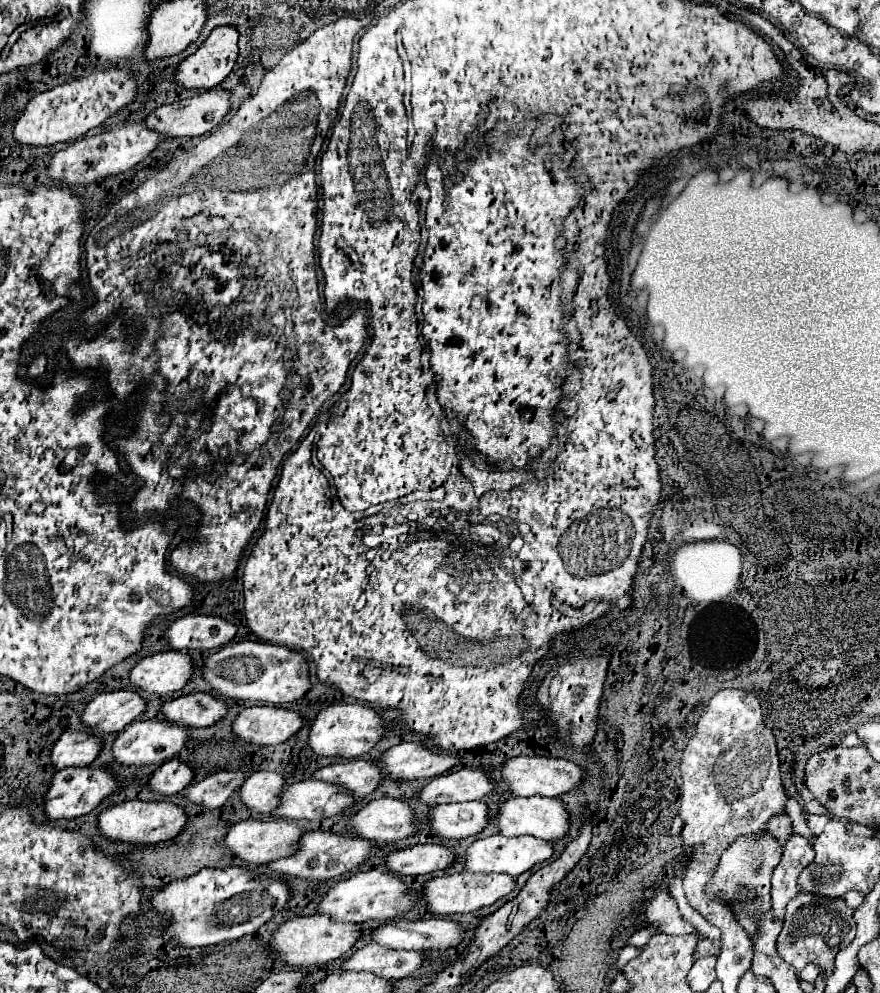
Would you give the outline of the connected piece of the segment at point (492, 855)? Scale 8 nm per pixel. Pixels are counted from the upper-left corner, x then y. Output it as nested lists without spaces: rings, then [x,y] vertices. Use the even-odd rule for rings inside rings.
[[[493,835],[485,839],[477,839],[465,857],[465,871],[471,873],[507,873],[511,877],[519,877],[521,873],[529,871],[531,867],[549,861],[553,857],[553,845],[549,841],[541,841],[535,837],[503,837]]]

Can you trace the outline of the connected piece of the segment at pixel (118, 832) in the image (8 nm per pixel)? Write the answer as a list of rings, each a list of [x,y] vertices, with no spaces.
[[[125,801],[119,805],[109,807],[105,813],[99,815],[99,829],[105,837],[127,841],[127,843],[159,843],[173,839],[175,833],[181,833],[181,829],[187,825],[189,815],[183,807],[169,803],[169,801]]]

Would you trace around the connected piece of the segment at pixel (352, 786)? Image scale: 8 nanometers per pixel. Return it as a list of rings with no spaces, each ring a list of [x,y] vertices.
[[[351,759],[347,763],[337,763],[337,765],[319,769],[317,773],[313,773],[313,779],[323,779],[323,781],[345,785],[347,791],[355,799],[363,799],[381,785],[383,775],[381,775],[381,767],[377,765],[377,761]]]

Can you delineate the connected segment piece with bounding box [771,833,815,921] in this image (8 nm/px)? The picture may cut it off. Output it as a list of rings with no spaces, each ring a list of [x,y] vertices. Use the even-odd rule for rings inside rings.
[[[793,833],[793,837],[785,845],[783,859],[777,865],[777,869],[773,871],[773,879],[771,879],[771,885],[773,885],[771,887],[771,913],[773,913],[773,919],[777,919],[777,921],[785,919],[787,903],[799,895],[797,879],[799,879],[801,871],[809,863],[813,863],[813,859],[815,859],[815,851],[809,845],[809,839]]]

